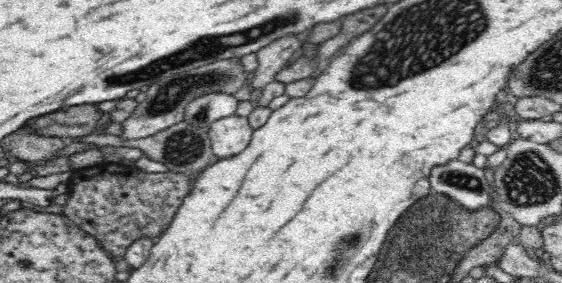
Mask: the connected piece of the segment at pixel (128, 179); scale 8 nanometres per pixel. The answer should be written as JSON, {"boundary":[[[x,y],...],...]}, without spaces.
{"boundary":[[[99,163],[73,170],[65,190],[68,199],[60,211],[88,232],[111,257],[124,256],[133,240],[148,236],[156,240],[171,224],[183,199],[193,190],[187,173],[149,173],[133,163]]]}

